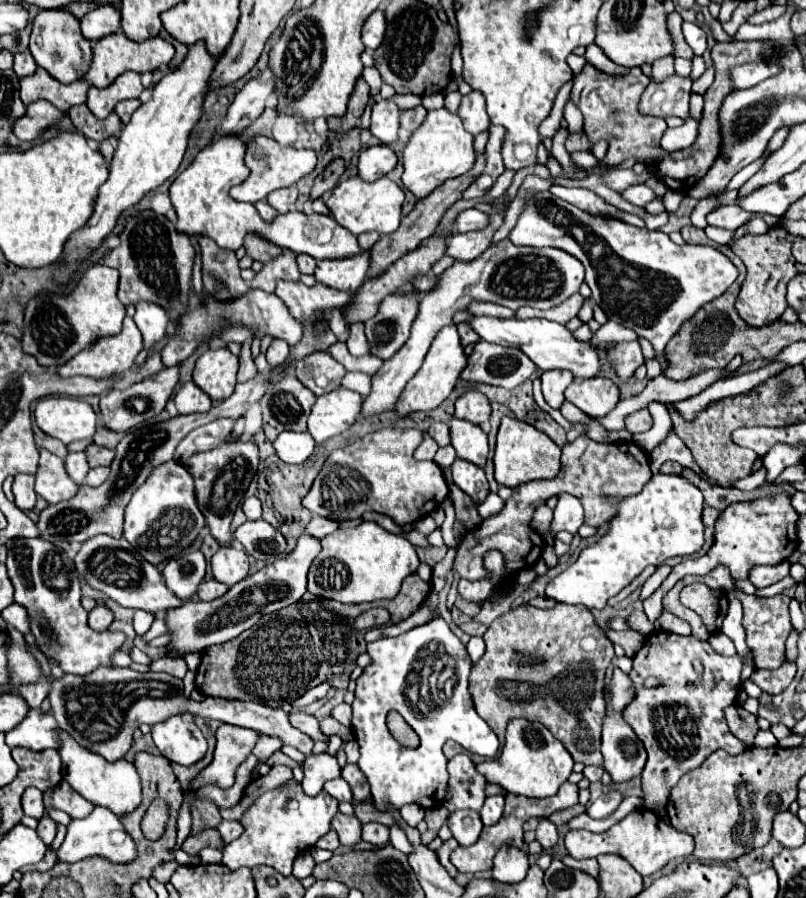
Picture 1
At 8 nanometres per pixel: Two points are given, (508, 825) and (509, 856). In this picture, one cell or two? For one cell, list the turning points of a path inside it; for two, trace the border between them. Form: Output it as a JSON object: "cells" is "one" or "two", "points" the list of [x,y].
{"cells":"two","points":[[490,871],[493,869],[494,857],[496,856],[498,849],[500,849],[502,845],[513,845],[522,849],[526,849]]}

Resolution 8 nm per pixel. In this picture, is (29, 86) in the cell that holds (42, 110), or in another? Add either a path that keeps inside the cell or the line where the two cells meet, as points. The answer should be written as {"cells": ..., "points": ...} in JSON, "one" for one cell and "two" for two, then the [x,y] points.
{"cells":"two","points":[[27,106],[30,103],[33,103],[34,101],[45,99],[46,101],[52,103],[52,105],[56,109],[59,109],[63,112]]}

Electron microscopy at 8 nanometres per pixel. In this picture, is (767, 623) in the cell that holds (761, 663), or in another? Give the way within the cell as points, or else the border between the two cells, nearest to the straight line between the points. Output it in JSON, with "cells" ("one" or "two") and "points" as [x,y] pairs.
{"cells":"one","points":[[765,643]]}

